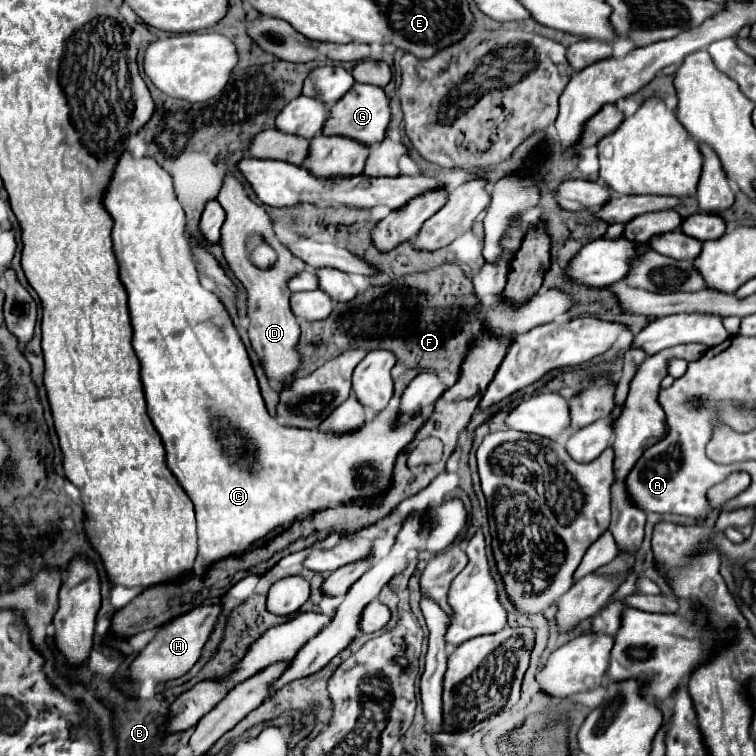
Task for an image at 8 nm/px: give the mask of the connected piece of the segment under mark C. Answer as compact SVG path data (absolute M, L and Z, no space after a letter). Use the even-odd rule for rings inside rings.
M123 153L103 203L115 221L113 251L119 259L119 279L129 297L133 349L141 361L147 413L163 439L167 467L195 505L199 555L205 561L203 567L221 557L241 553L241 549L251 547L253 541L265 537L271 529L293 523L301 513L311 515L355 497L371 499L387 491L395 457L413 441L415 433L425 423L425 417L415 415L403 423L395 417L387 421L373 419L359 431L343 435L325 435L321 431L279 425L265 409L251 359L225 305L217 295L199 285L189 239L185 237L185 211L173 193L171 175L151 157L133 159L129 153ZM219 429L225 429L223 445ZM249 445L253 445L249 453L235 453L245 451Z

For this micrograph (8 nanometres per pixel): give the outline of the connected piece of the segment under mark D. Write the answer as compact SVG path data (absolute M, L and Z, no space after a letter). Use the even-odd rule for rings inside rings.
M229 173L225 177L223 189L221 189L217 201L221 203L221 207L225 209L225 215L227 215L225 223L221 227L221 241L219 241L221 249L223 249L223 257L227 261L229 271L233 273L233 277L247 291L247 317L249 317L251 345L253 345L255 353L263 359L263 367L265 367L267 377L277 379L283 385L287 385L291 381L291 375L299 367L299 353L295 351L295 345L299 339L299 323L289 309L291 291L287 289L285 283L295 273L301 273L303 269L307 269L307 265L301 259L293 257L289 253L289 249L285 249L279 243L279 239L273 235L271 223L263 221L263 209L245 195L241 181L233 173ZM257 235L263 235L263 241L267 245L271 245L277 253L277 261L271 269L259 269L249 261L247 239L257 237Z

